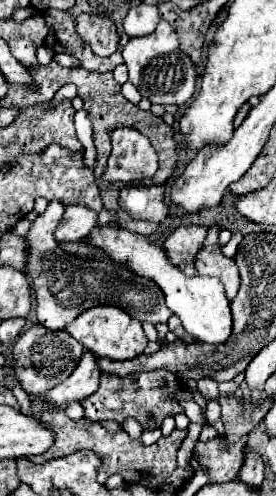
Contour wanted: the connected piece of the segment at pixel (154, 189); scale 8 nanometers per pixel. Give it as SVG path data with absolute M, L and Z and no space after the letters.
M128 186L120 194L120 206L132 214L134 220L154 220L162 222L170 214L170 206L164 202L164 186Z

